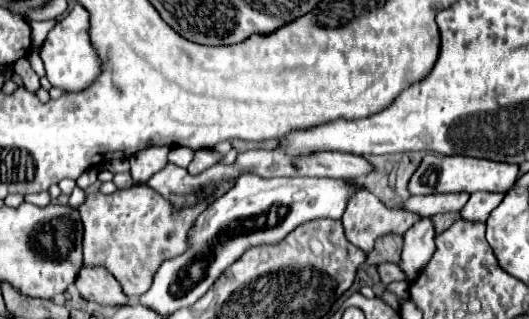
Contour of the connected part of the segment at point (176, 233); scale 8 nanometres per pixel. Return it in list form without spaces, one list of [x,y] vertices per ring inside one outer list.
[[[223,180],[207,200],[199,200],[189,208],[173,208],[169,200],[163,200],[163,196],[151,190],[147,184],[133,184],[131,188],[117,190],[109,196],[101,192],[87,194],[85,202],[79,206],[83,222],[83,262],[103,264],[117,278],[123,292],[131,300],[137,300],[143,292],[149,290],[153,276],[163,260],[175,258],[187,250],[187,236],[195,226],[197,216],[217,198],[227,194],[233,186],[233,180]]]

